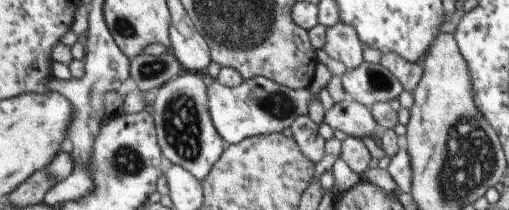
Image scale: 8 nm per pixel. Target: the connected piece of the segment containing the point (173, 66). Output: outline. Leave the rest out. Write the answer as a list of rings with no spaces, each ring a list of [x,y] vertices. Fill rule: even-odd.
[[[168,48],[166,53],[158,57],[140,55],[132,58],[130,65],[130,77],[137,87],[144,92],[154,88],[160,89],[185,72],[182,63],[176,59],[171,48]]]

